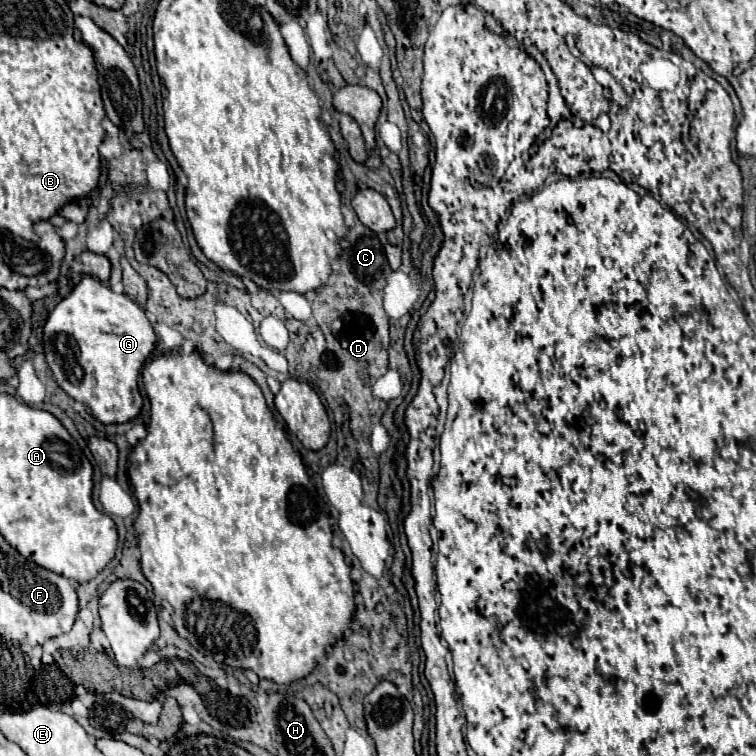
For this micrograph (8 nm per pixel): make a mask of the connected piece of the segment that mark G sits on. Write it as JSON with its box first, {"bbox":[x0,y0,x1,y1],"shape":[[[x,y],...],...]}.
{"bbox":[43,276,157,424],"shape":[[[83,276],[83,280],[73,288],[73,292],[63,298],[55,310],[49,314],[43,330],[43,346],[49,368],[55,372],[57,384],[73,398],[83,402],[91,414],[101,424],[123,424],[139,416],[143,408],[143,396],[139,392],[139,406],[133,406],[135,394],[139,390],[139,374],[143,364],[151,358],[157,344],[157,334],[153,324],[145,316],[145,310],[125,294],[115,294],[109,286],[93,276]]]}

